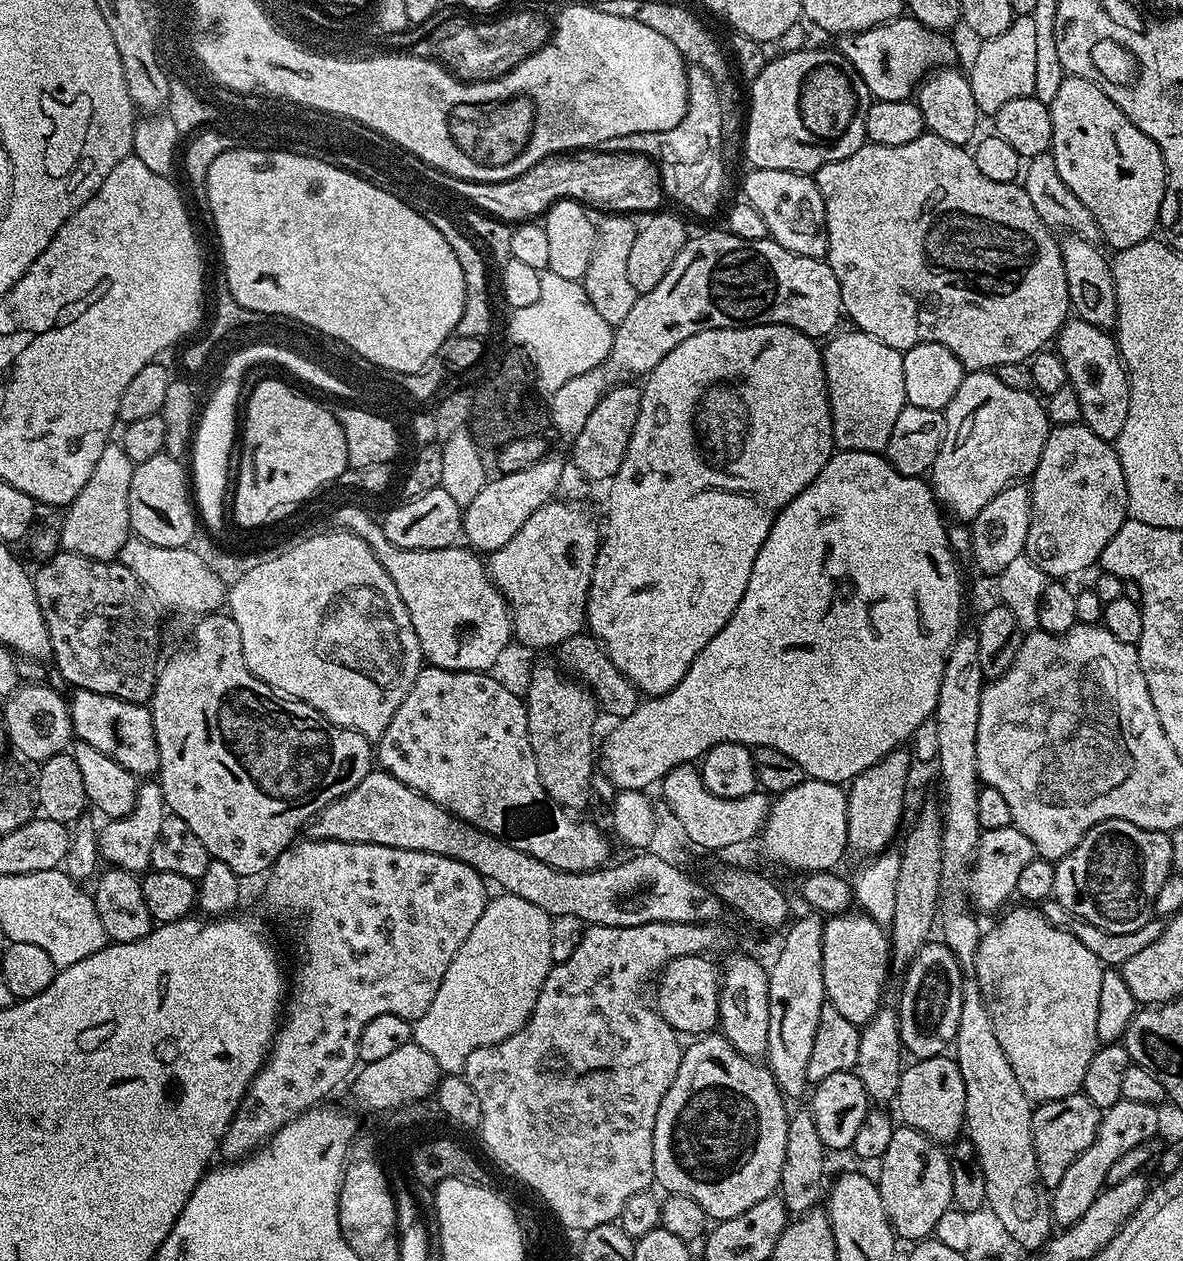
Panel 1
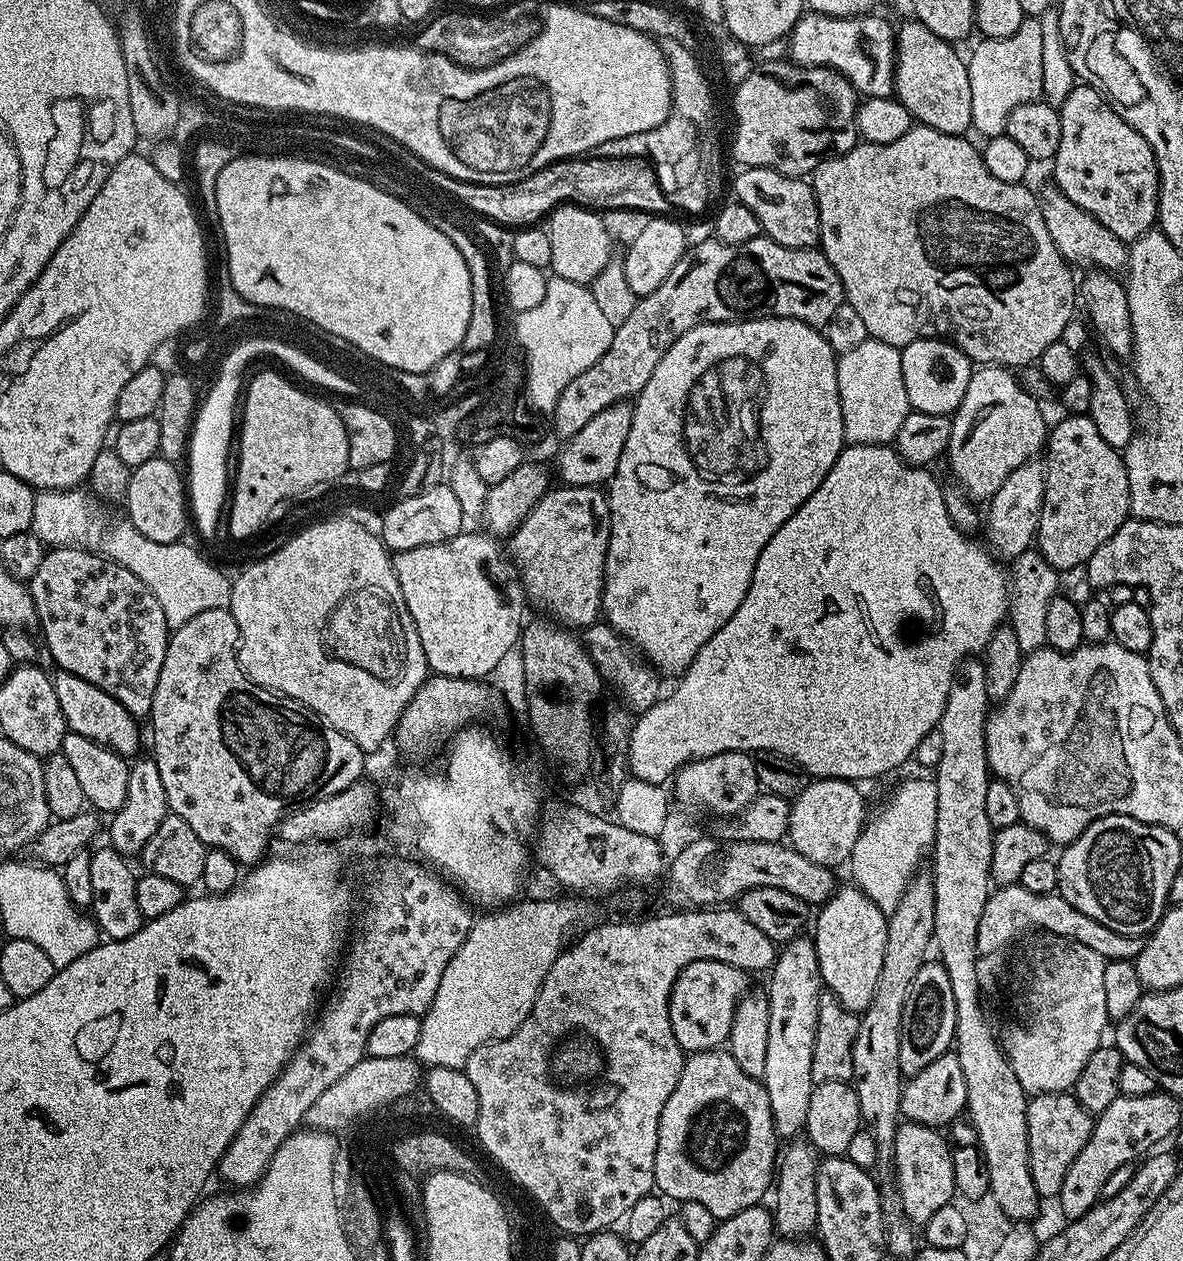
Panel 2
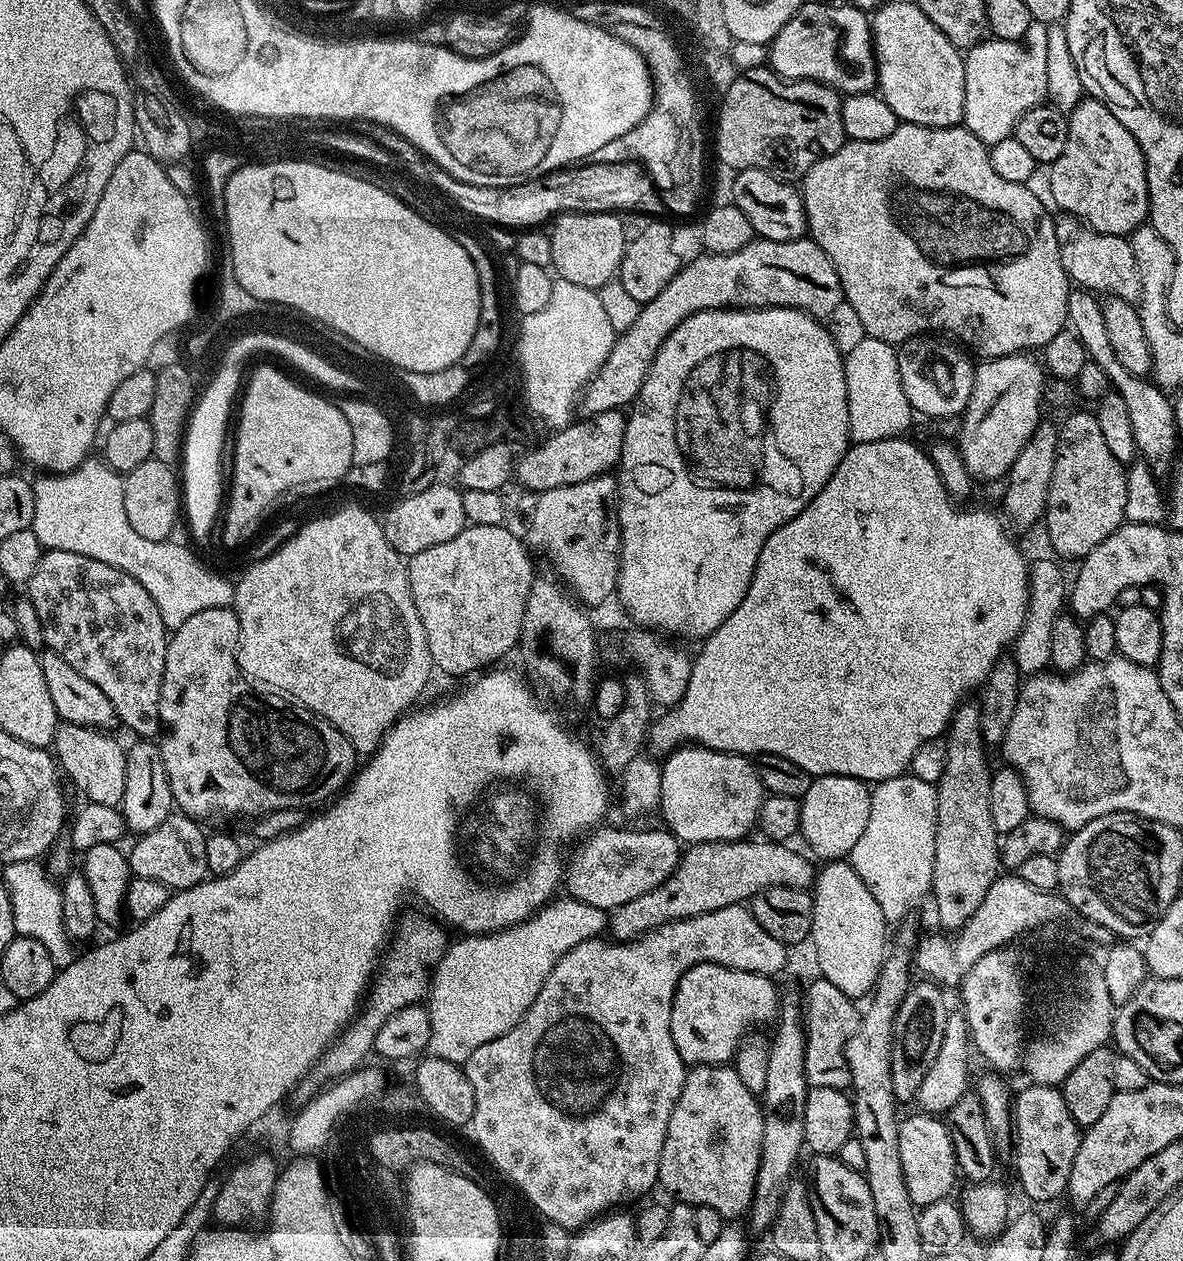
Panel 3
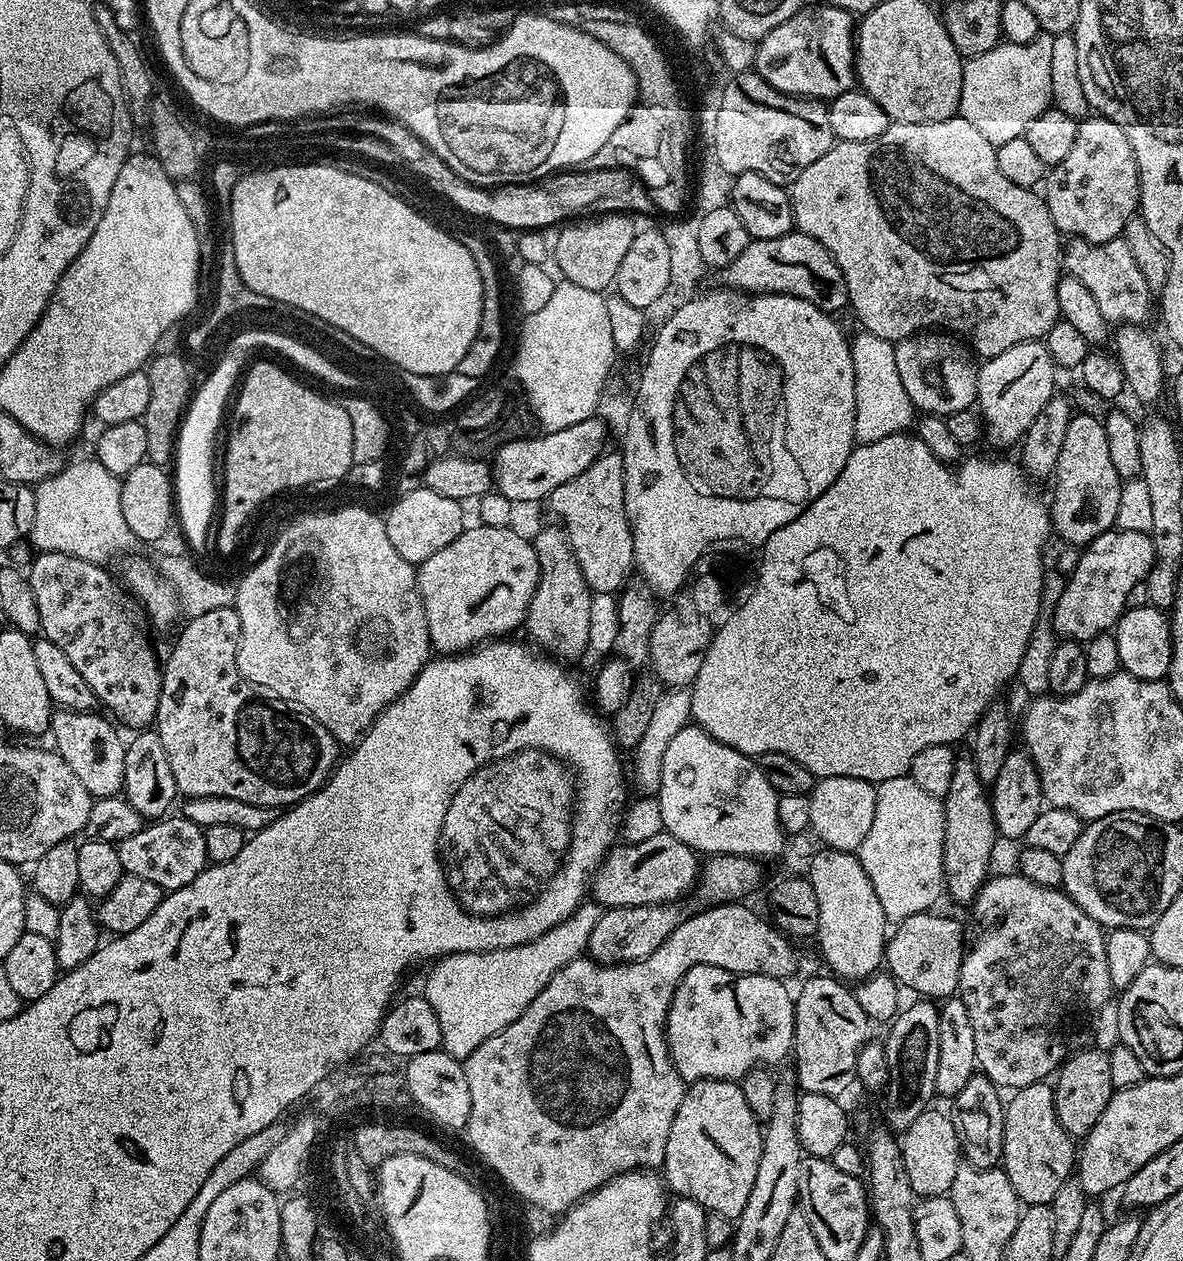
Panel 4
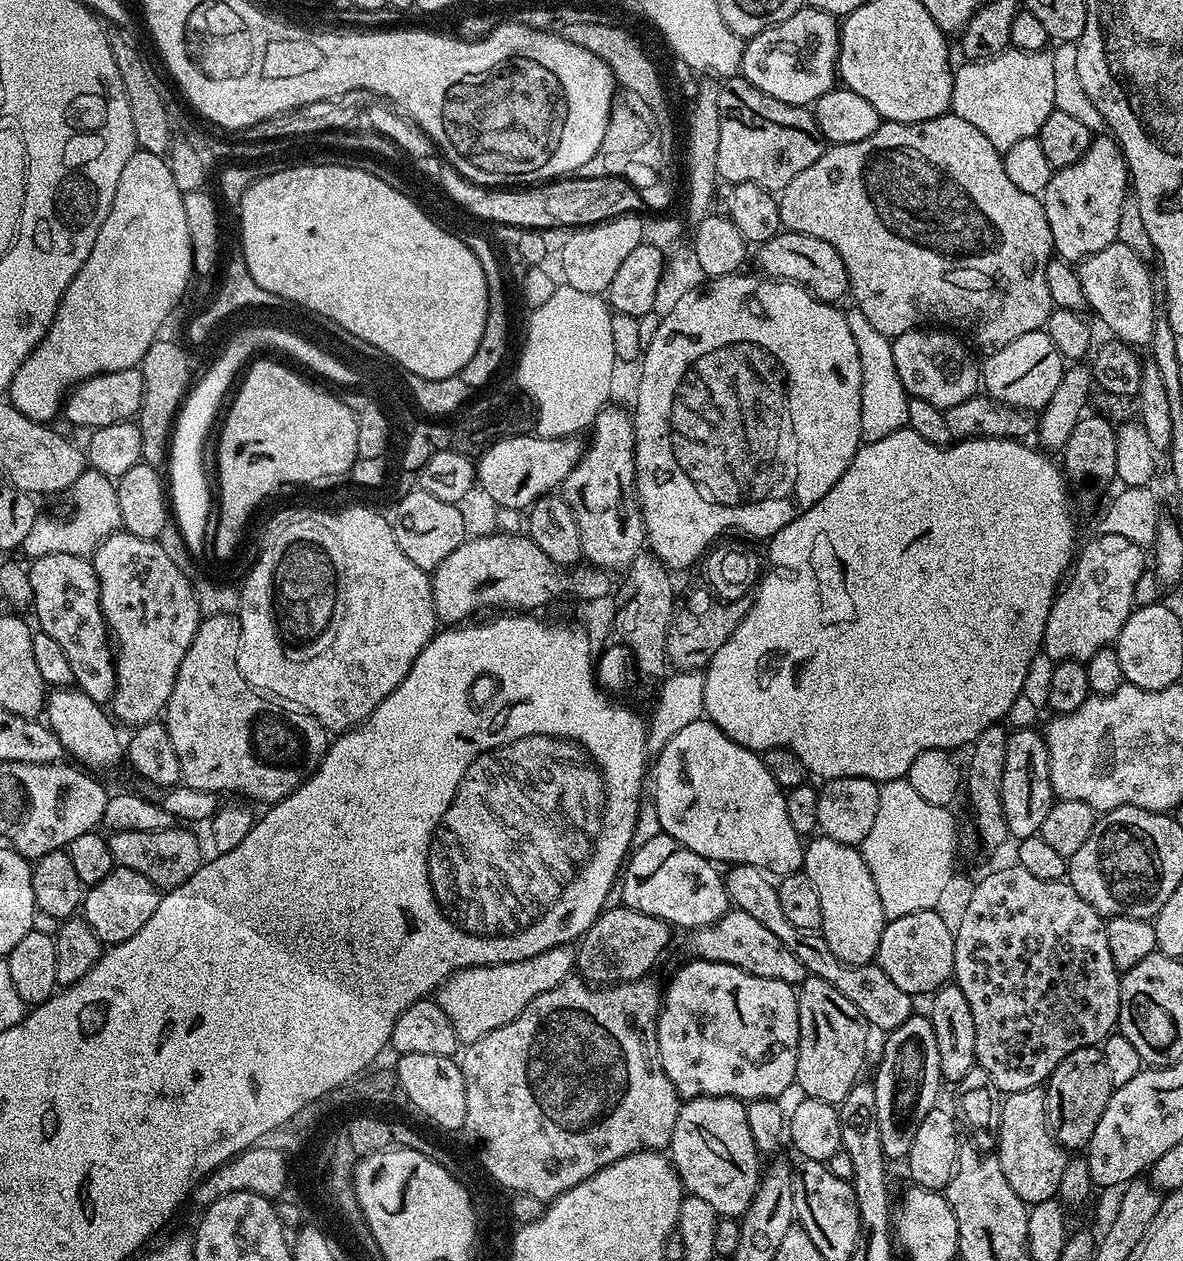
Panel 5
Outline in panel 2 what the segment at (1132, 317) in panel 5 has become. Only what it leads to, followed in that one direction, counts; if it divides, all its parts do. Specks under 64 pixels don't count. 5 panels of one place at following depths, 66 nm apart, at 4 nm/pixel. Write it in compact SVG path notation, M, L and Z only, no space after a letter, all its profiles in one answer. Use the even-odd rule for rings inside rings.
M1049 186L1039 189L1038 199L1042 218L1046 222L1046 230L1050 238L1054 238L1058 254L1062 254L1062 258L1067 260L1069 265L1088 264L1089 269L1100 269L1113 274L1123 273L1127 269L1129 245L1114 234L1110 234L1110 230L1106 230L1106 226L1102 226L1098 218L1086 214L1082 206L1074 206L1074 202L1070 202L1070 198L1066 198L1066 194L1062 194L1060 188Z

